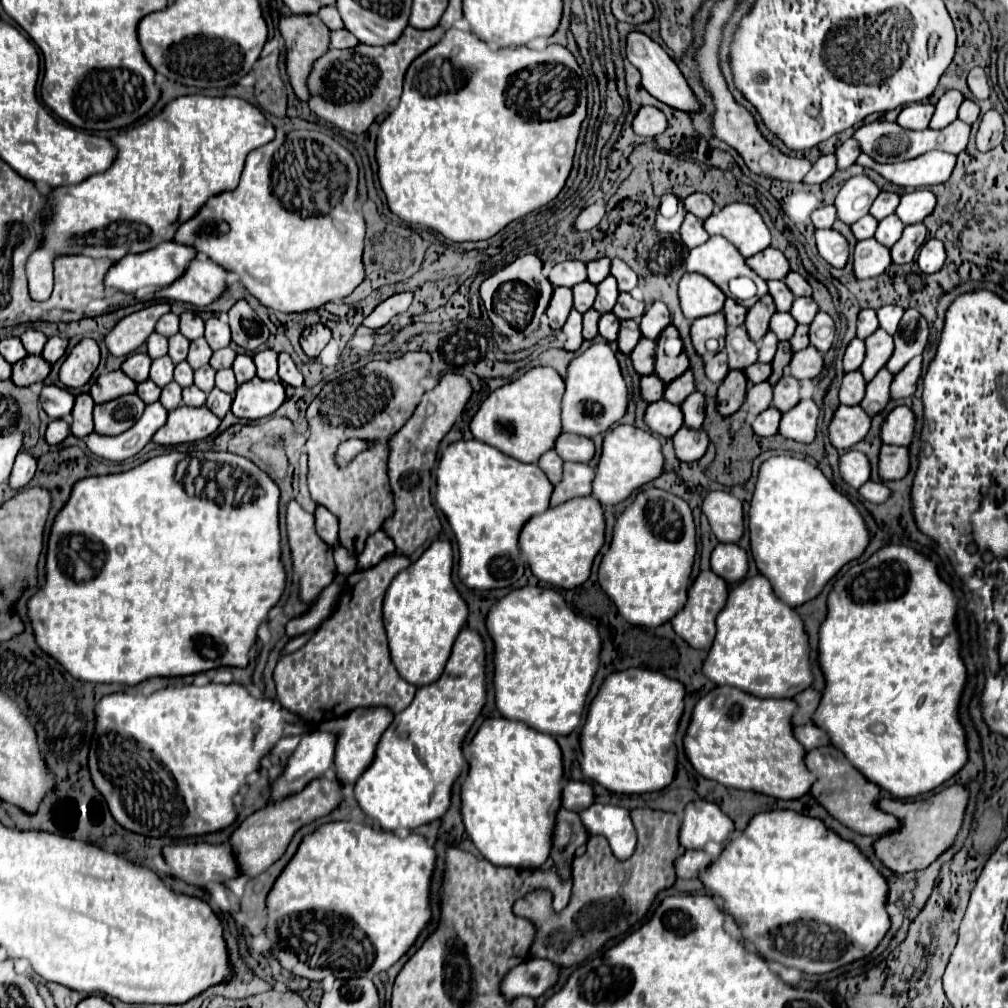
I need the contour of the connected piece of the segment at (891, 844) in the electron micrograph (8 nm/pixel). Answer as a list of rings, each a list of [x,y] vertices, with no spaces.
[[[962,784],[948,786],[930,798],[922,800],[912,800],[912,802],[902,802],[902,800],[892,800],[892,798],[882,798],[878,804],[884,812],[890,812],[902,820],[902,828],[882,836],[874,848],[876,856],[892,870],[892,872],[912,872],[912,870],[924,870],[928,868],[934,860],[938,860],[948,848],[954,846],[954,840],[960,832],[964,812],[968,806],[970,792]]]

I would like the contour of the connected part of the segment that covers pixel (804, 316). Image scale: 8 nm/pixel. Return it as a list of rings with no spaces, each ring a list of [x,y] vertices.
[[[796,298],[794,304],[792,304],[792,310],[790,314],[794,316],[794,320],[798,324],[810,324],[818,312],[818,304],[812,300],[812,298]]]

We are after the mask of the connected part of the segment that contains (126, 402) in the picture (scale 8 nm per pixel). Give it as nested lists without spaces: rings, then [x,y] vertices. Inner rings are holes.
[[[126,394],[106,404],[98,404],[94,406],[94,430],[106,436],[122,434],[140,420],[144,408],[146,404],[136,394]]]

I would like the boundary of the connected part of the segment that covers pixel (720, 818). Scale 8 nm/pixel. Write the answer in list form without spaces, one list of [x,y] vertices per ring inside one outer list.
[[[706,800],[690,802],[684,810],[680,844],[688,850],[700,850],[706,842],[724,844],[734,832],[734,822],[716,804]]]

